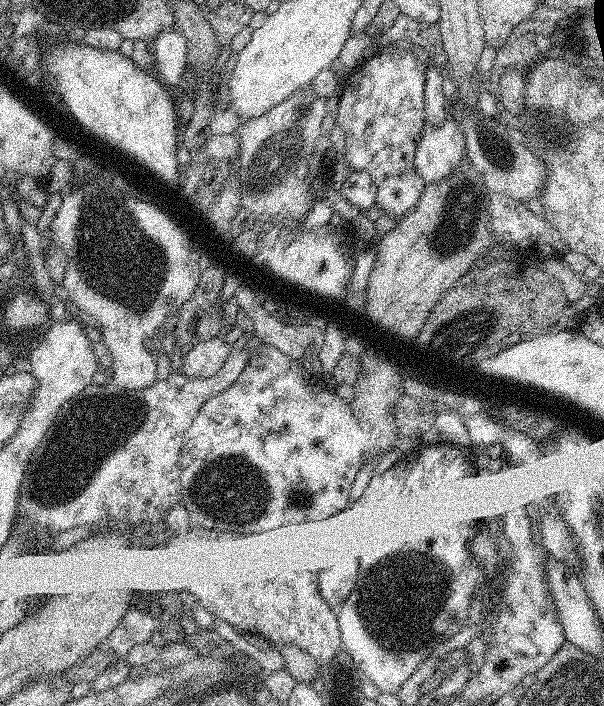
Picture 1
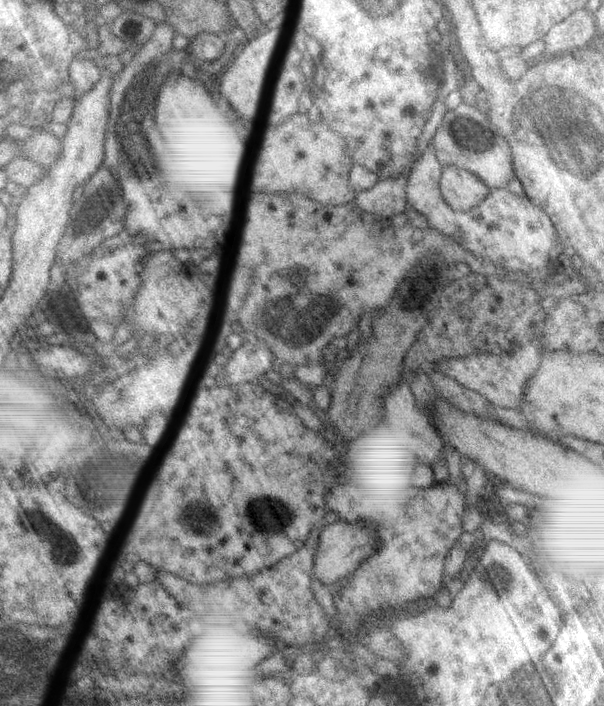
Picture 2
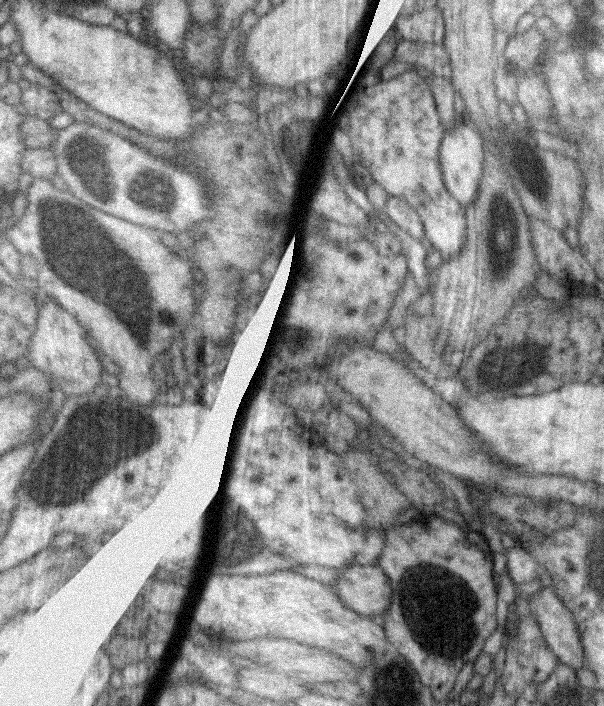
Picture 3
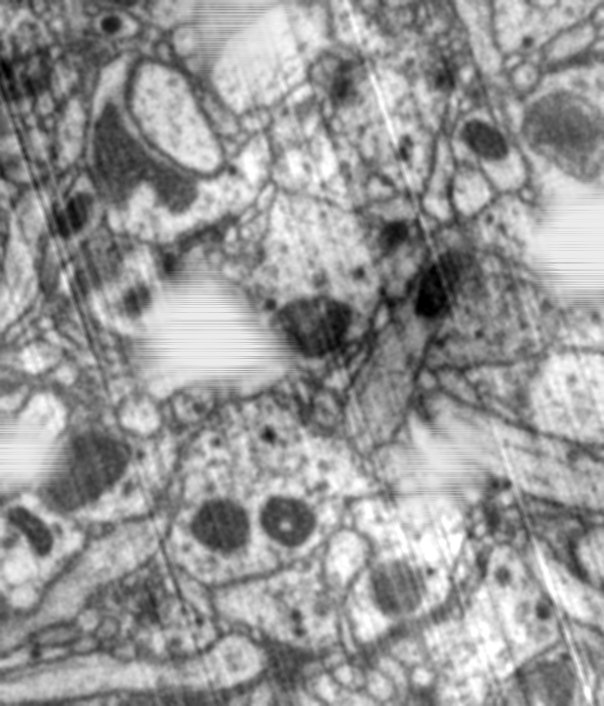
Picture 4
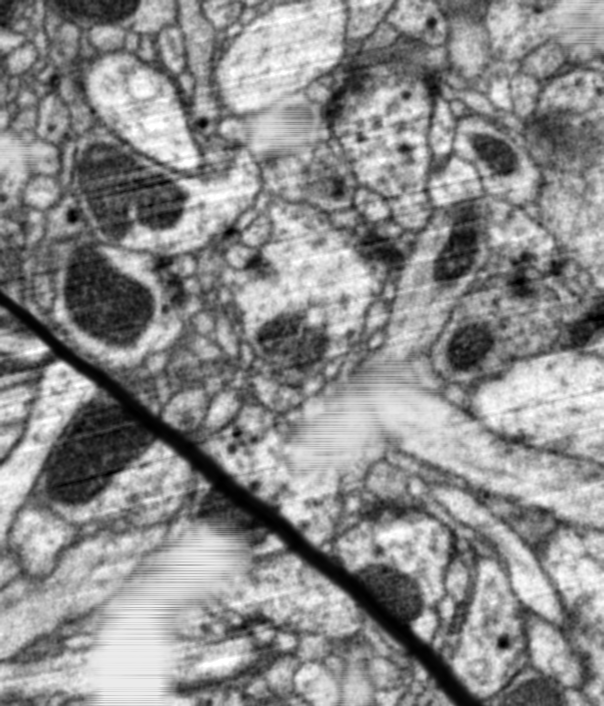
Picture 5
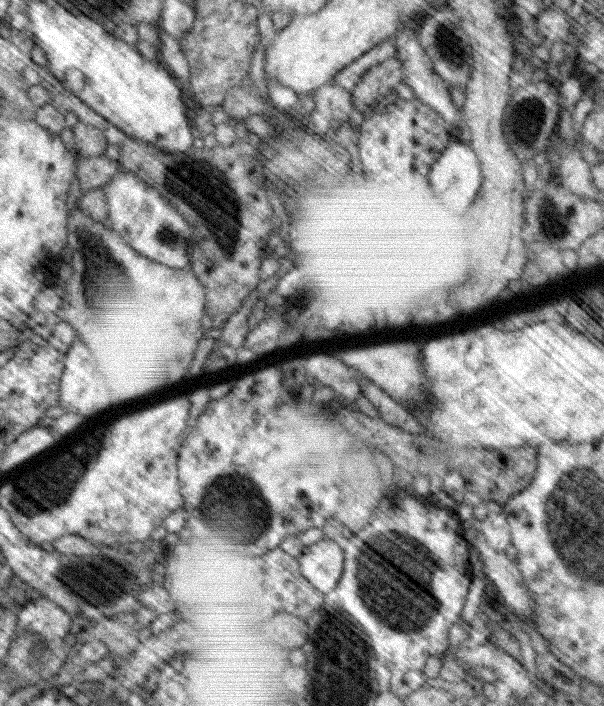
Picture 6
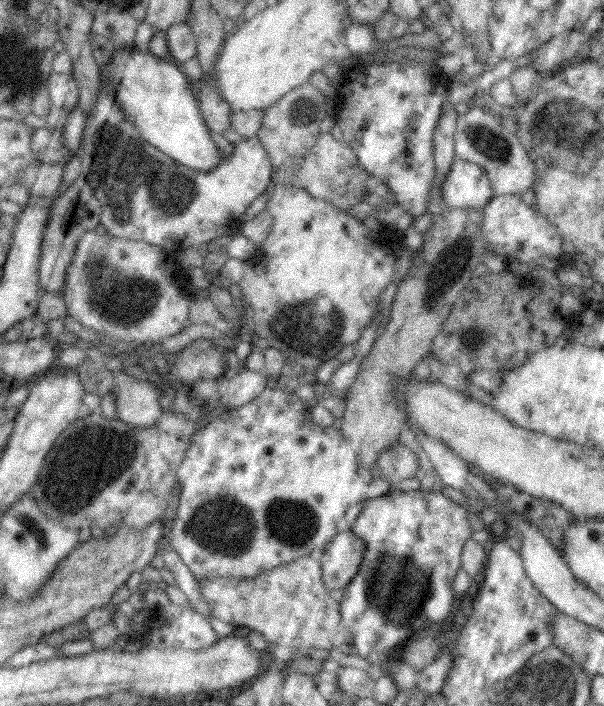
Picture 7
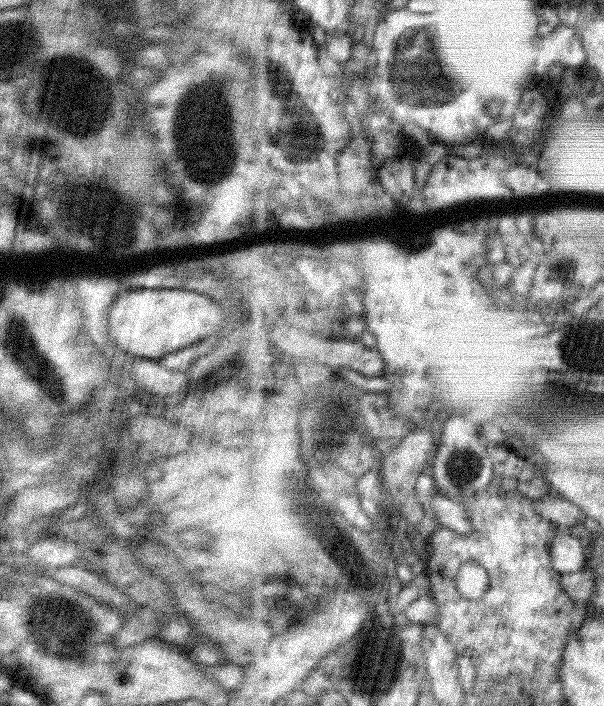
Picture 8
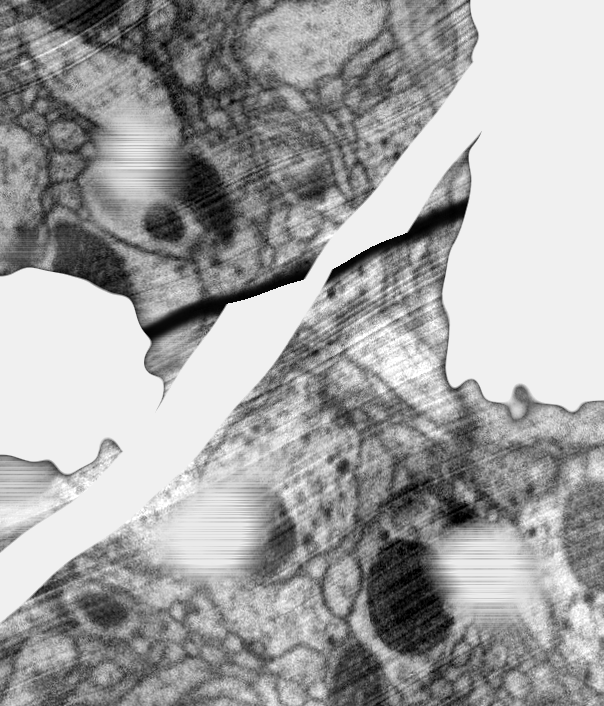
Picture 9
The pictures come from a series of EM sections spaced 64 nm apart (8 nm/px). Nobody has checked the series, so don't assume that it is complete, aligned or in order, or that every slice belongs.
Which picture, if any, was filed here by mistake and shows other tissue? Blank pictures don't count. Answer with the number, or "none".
8

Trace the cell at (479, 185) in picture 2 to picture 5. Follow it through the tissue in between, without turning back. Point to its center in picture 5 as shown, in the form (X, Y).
(454, 180)

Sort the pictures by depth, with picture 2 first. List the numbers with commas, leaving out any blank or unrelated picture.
2, 4, 7, 5, 1, 3, 9, 6

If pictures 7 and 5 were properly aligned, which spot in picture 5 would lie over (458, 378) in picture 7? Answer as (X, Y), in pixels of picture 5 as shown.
(448, 389)

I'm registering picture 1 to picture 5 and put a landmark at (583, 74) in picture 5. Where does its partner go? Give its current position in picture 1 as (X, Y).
(561, 60)

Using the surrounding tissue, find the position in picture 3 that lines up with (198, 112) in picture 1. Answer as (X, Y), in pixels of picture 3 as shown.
(213, 80)

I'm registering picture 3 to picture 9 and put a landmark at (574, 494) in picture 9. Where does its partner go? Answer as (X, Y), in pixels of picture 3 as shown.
(584, 526)

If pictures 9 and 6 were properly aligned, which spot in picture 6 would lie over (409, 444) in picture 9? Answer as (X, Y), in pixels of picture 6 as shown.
(396, 441)

